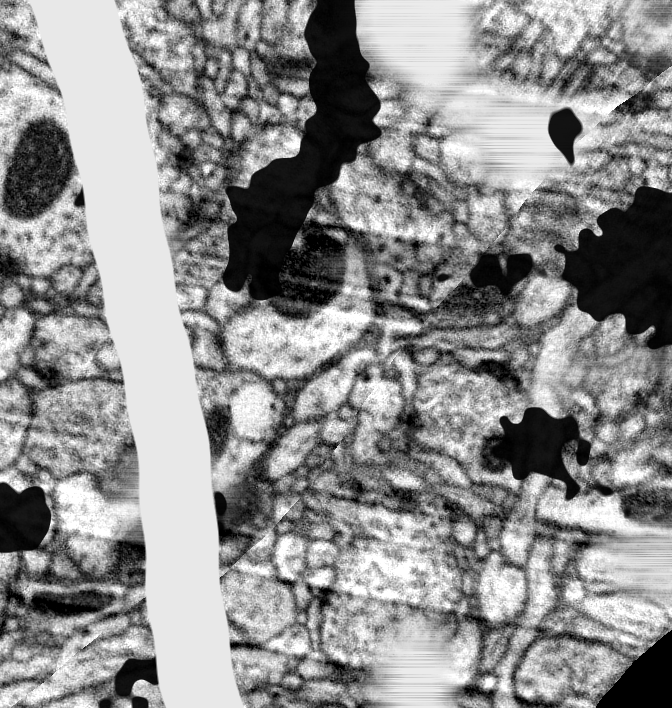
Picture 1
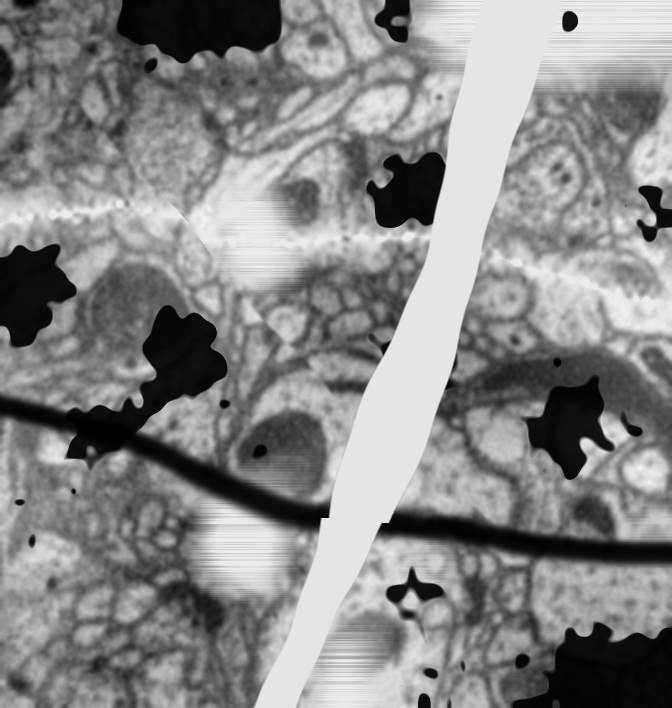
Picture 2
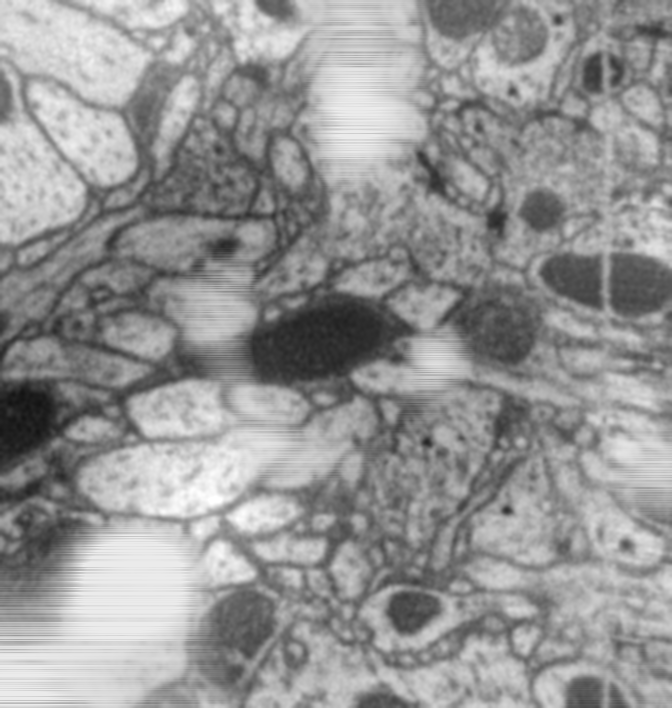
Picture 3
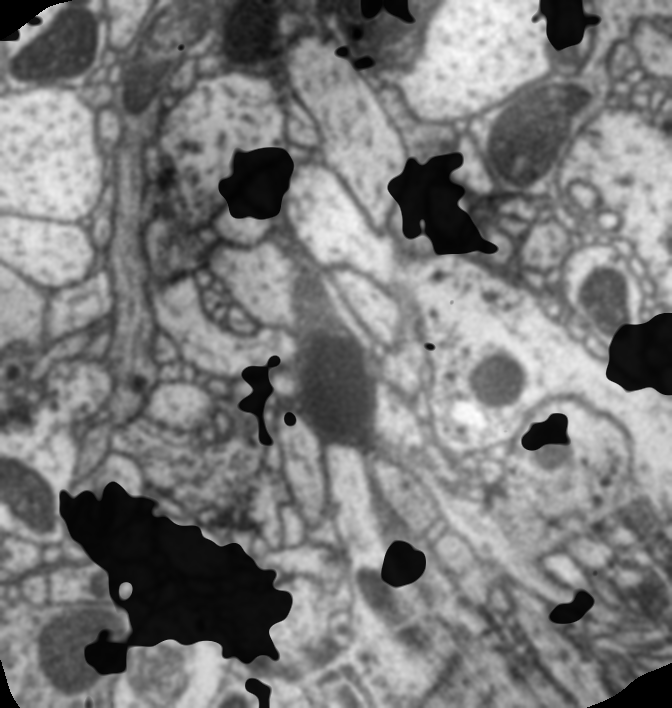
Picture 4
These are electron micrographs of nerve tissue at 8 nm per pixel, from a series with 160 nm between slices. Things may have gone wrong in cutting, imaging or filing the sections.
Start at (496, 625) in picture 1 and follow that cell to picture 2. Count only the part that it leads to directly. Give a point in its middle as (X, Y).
(375, 109)

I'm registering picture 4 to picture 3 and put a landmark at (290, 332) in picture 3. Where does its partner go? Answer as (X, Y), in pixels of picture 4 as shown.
(293, 325)

